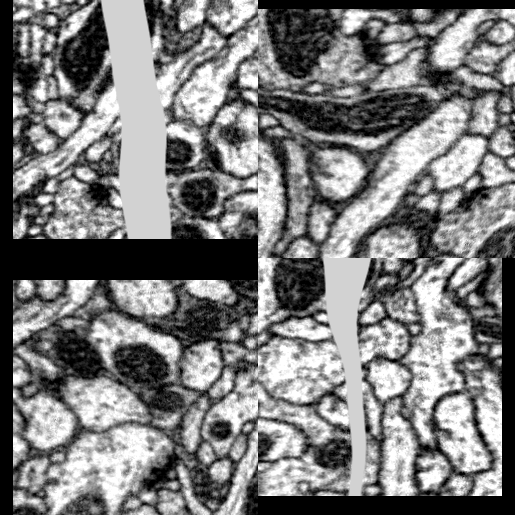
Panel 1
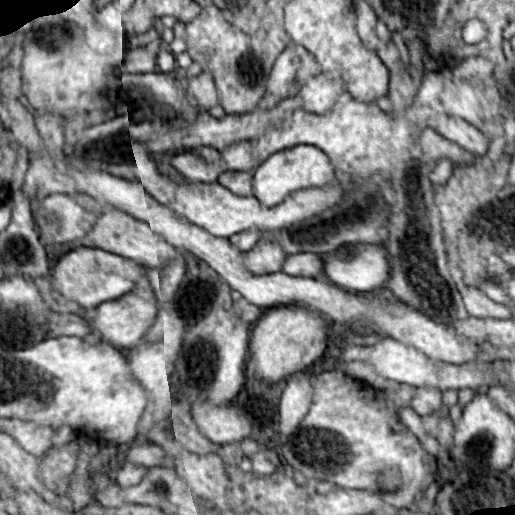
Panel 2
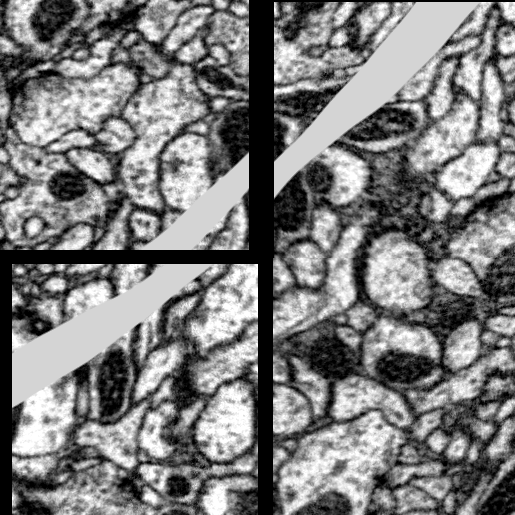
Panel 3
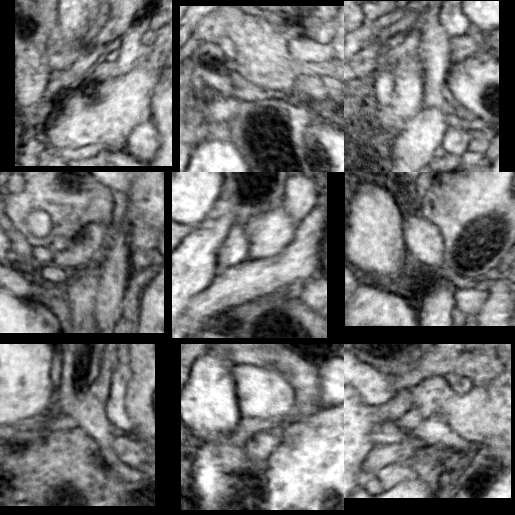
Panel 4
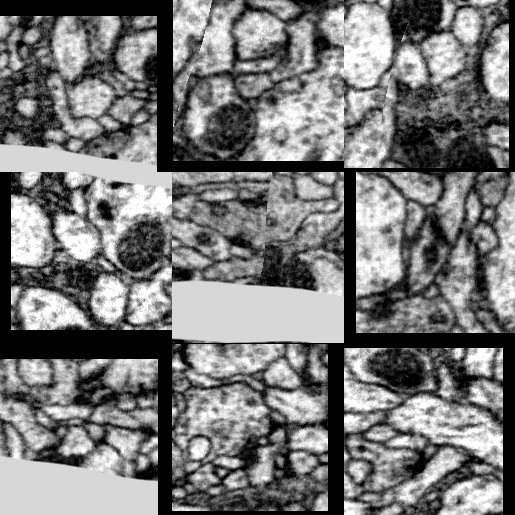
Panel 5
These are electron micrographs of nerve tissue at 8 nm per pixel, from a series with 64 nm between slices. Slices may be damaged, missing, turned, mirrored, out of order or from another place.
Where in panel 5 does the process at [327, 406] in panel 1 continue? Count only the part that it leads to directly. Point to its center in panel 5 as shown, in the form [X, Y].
[298, 405]

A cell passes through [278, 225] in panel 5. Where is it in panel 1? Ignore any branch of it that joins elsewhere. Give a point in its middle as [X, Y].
[289, 39]

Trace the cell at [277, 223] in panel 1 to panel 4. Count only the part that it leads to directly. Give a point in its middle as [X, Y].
[187, 272]

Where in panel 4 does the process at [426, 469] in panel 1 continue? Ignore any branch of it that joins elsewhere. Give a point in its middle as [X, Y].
[143, 236]

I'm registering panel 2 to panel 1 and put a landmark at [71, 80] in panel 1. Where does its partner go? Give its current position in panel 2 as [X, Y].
[114, 136]

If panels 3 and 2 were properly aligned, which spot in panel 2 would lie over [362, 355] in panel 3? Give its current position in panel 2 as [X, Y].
[206, 325]

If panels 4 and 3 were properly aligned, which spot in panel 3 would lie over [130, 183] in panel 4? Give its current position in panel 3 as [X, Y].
[124, 183]

